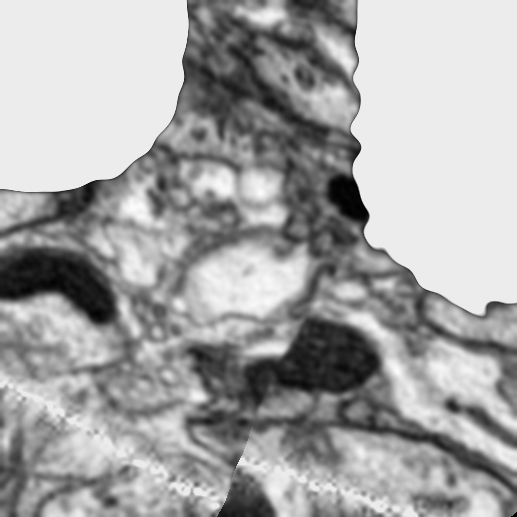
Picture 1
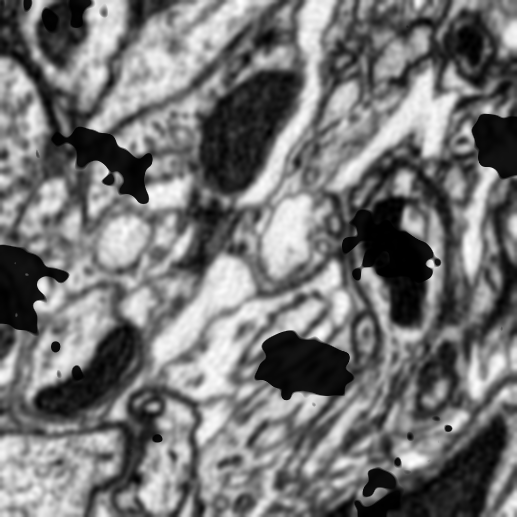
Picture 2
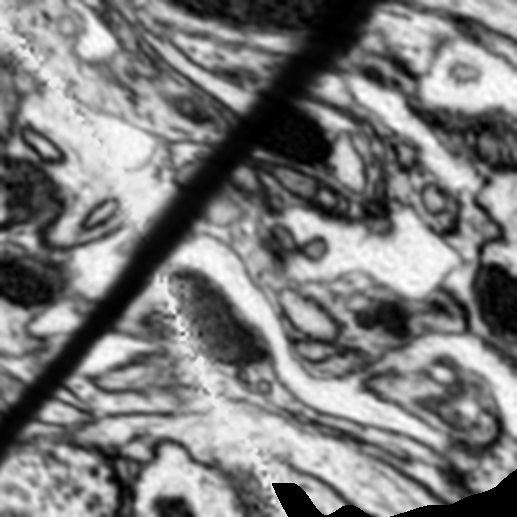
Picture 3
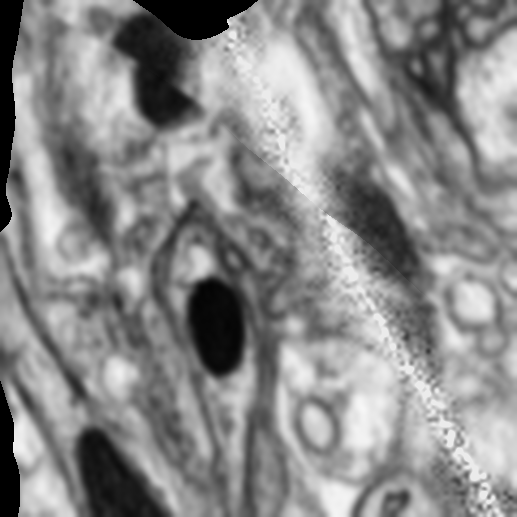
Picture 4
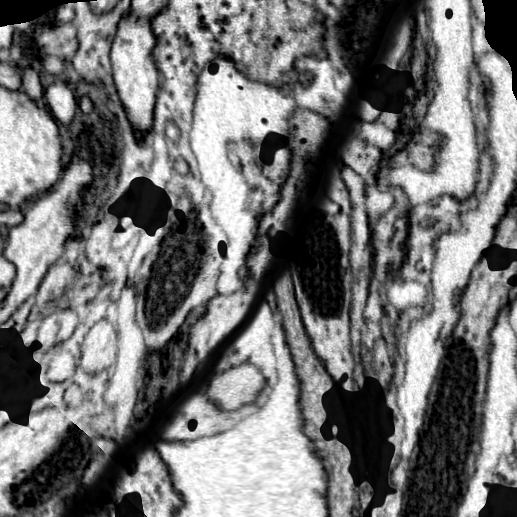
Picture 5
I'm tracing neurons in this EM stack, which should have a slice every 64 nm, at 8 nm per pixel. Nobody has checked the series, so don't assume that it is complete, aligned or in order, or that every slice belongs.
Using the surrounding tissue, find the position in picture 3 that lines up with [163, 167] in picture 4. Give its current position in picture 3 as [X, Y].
[438, 236]

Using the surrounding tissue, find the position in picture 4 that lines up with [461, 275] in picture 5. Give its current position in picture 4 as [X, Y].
[68, 362]

